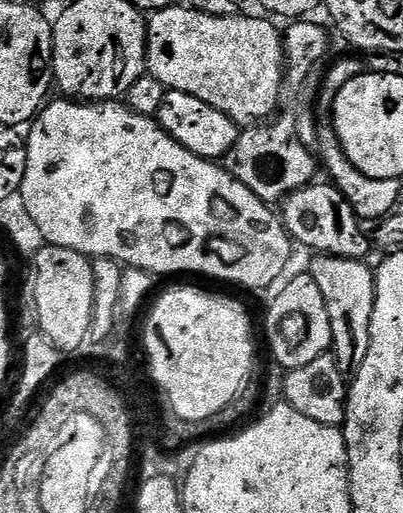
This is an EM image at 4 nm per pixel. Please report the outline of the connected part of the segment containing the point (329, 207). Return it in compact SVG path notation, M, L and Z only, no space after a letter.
M313 181L309 186L291 192L286 196L279 207L279 215L283 220L289 238L294 244L310 247L310 252L322 255L334 255L335 257L347 257L348 259L366 258L371 239L363 228L362 220L351 209L347 197L339 193L339 189L332 182Z

